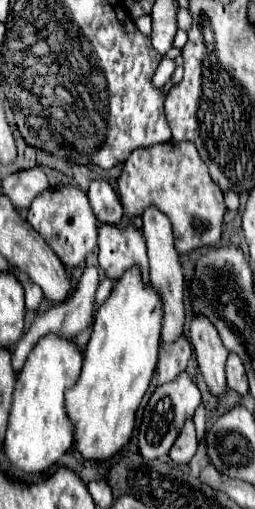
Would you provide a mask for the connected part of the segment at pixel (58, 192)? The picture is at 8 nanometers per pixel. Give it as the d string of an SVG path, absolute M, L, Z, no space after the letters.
M73 185L51 187L43 191L33 205L29 207L27 223L53 247L59 259L65 263L65 269L71 273L81 263L85 263L87 255L97 247L97 219L91 211L91 203L87 199L87 191L81 191Z

